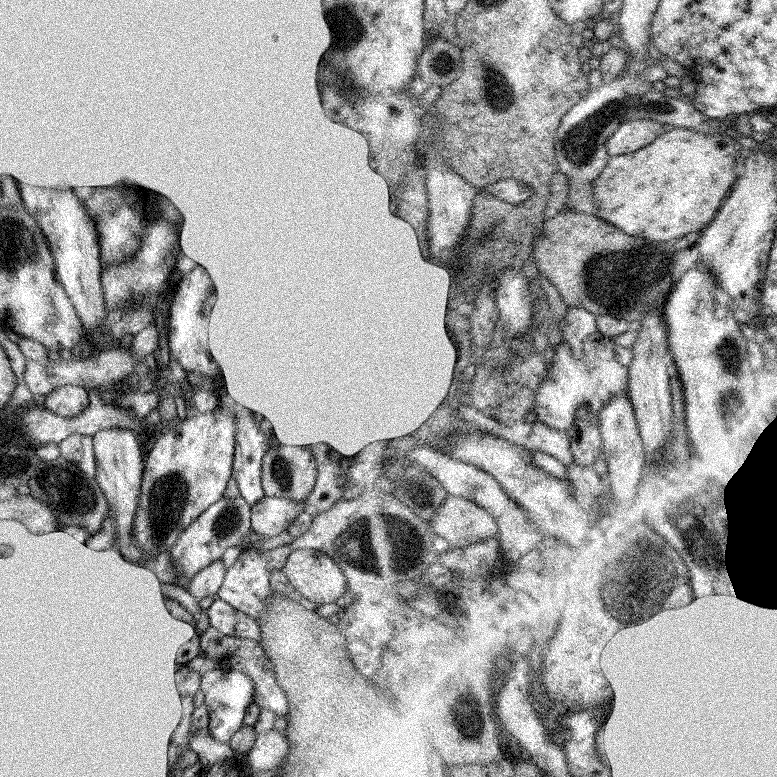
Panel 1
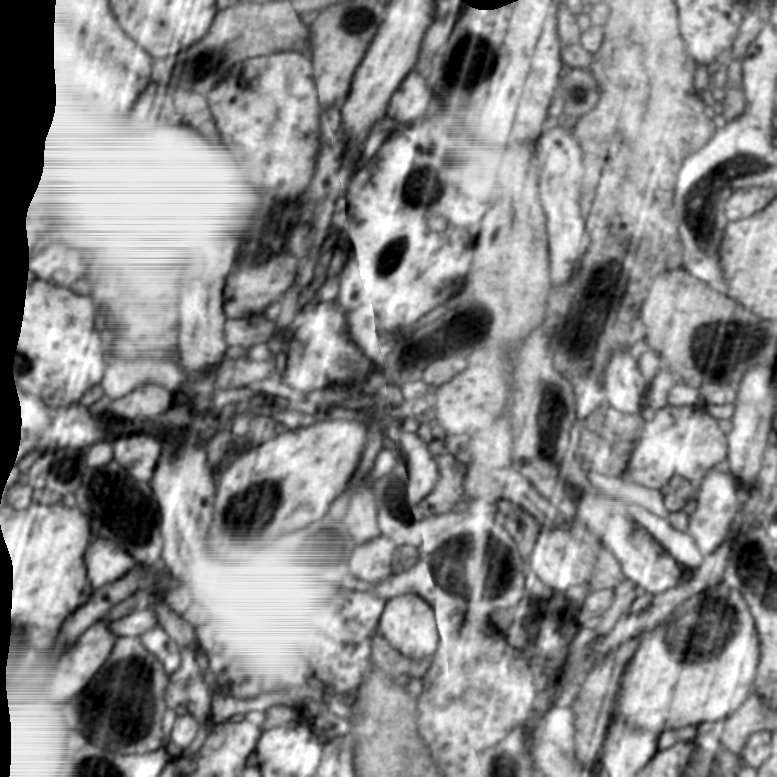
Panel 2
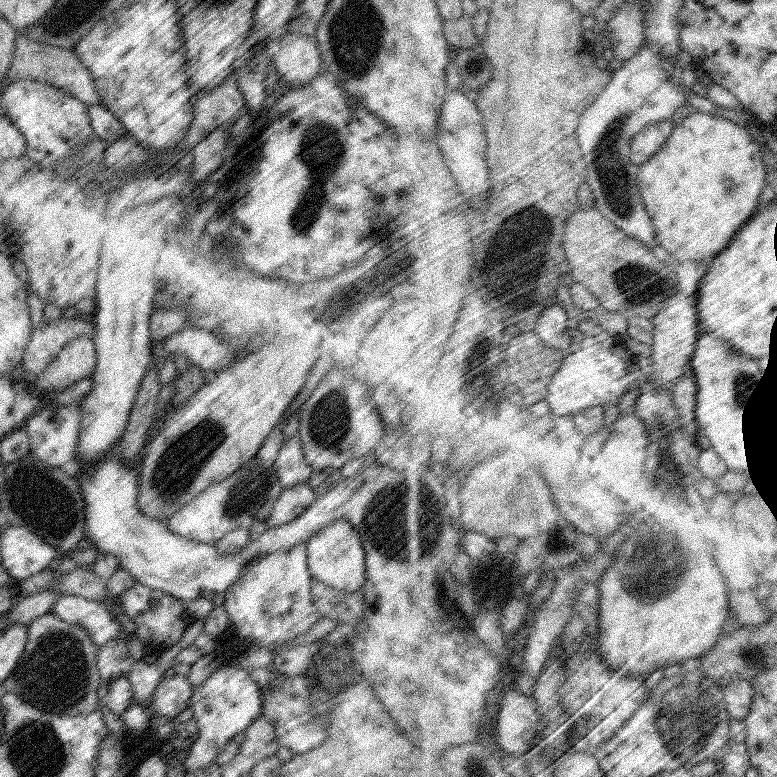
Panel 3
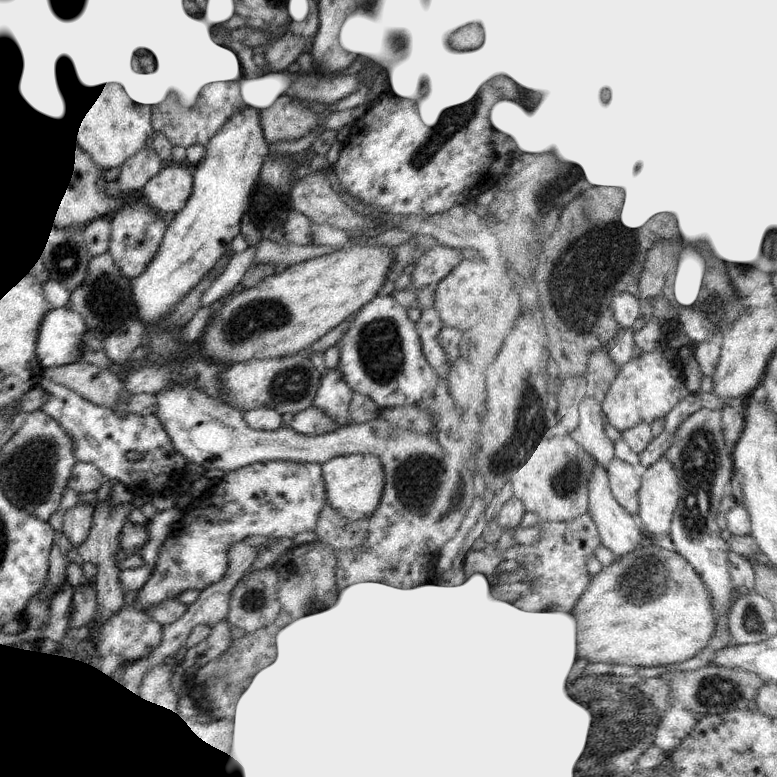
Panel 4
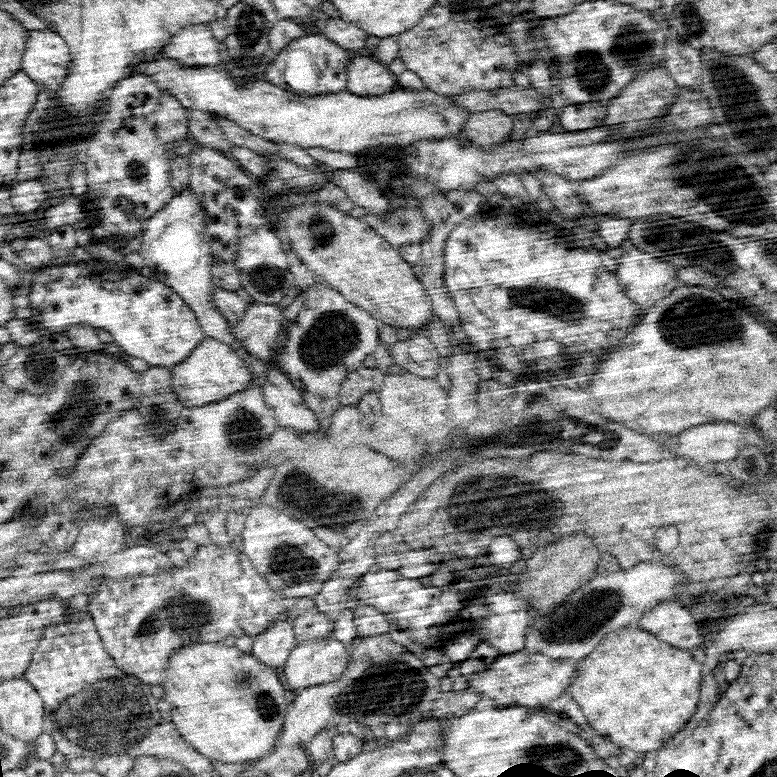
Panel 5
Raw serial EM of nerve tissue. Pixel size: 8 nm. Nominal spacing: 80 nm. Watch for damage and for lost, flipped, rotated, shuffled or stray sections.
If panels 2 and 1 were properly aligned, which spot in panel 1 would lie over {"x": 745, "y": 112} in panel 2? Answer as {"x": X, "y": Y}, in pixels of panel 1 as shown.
{"x": 622, "y": 58}

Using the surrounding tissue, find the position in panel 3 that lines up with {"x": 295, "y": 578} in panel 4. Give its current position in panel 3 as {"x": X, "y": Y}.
{"x": 324, "y": 686}

